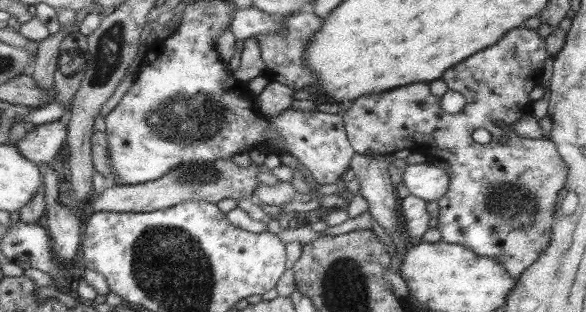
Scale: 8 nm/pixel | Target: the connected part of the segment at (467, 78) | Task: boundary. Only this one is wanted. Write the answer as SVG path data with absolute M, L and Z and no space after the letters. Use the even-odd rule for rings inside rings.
M514 28L502 36L498 43L446 69L440 80L448 90L460 93L465 99L462 111L454 115L442 111L439 97L429 93L428 82L422 82L357 97L341 116L349 144L359 155L390 156L406 149L412 154L436 157L448 165L449 189L437 201L440 241L463 245L478 256L500 261L513 279L520 276L530 264L536 263L542 252L549 247L559 193L568 179L569 167L558 156L553 141L531 141L526 137L518 137L512 128L508 128L530 111L528 93L540 83L542 63L547 57L544 40L536 30ZM478 127L490 133L488 143L478 144L470 137ZM502 135L508 137L507 142L500 143Z

